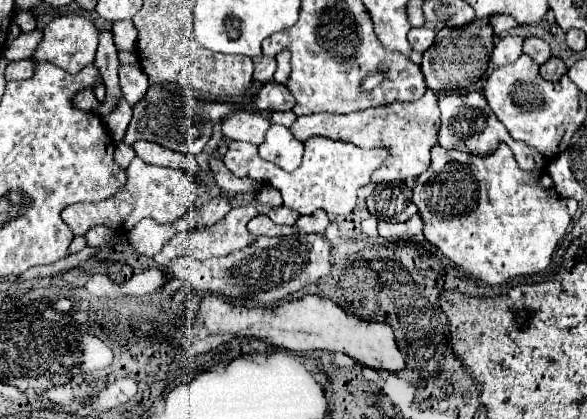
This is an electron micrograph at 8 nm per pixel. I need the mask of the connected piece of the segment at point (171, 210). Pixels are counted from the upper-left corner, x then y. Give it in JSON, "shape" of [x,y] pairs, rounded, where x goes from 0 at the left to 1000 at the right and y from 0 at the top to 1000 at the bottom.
{"shape":[[[228,372],[221,396],[215,401],[215,420],[218,425],[208,444],[208,458],[198,458],[174,482],[133,482],[106,501],[106,525],[123,544],[126,558],[147,558],[167,535],[204,554],[221,554],[242,520],[259,520],[273,535],[293,535],[310,511],[317,511],[320,496],[327,496],[337,477],[337,444],[330,425],[320,420],[313,406],[256,396]]]}

